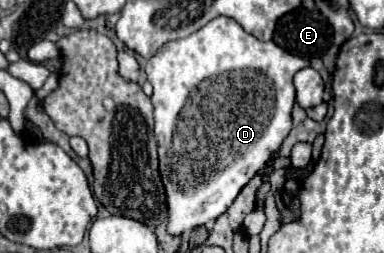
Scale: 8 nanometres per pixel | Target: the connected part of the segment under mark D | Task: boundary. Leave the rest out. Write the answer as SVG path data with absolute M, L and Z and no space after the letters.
M217 17L185 39L167 41L151 59L147 59L145 73L147 73L149 83L153 85L151 103L155 107L155 137L157 137L157 143L159 143L159 173L161 173L161 181L163 181L165 197L167 197L167 215L169 215L167 217L167 233L169 235L183 235L183 233L187 233L195 227L209 225L209 223L217 221L231 207L231 203L235 201L239 191L267 165L271 155L281 149L285 137L289 135L289 131L293 127L291 125L291 111L293 111L293 105L295 105L293 75L299 69L303 69L305 65L309 65L305 59L301 59L297 55L289 55L287 51L277 47L273 41L259 41L257 37L249 35L231 17Z

